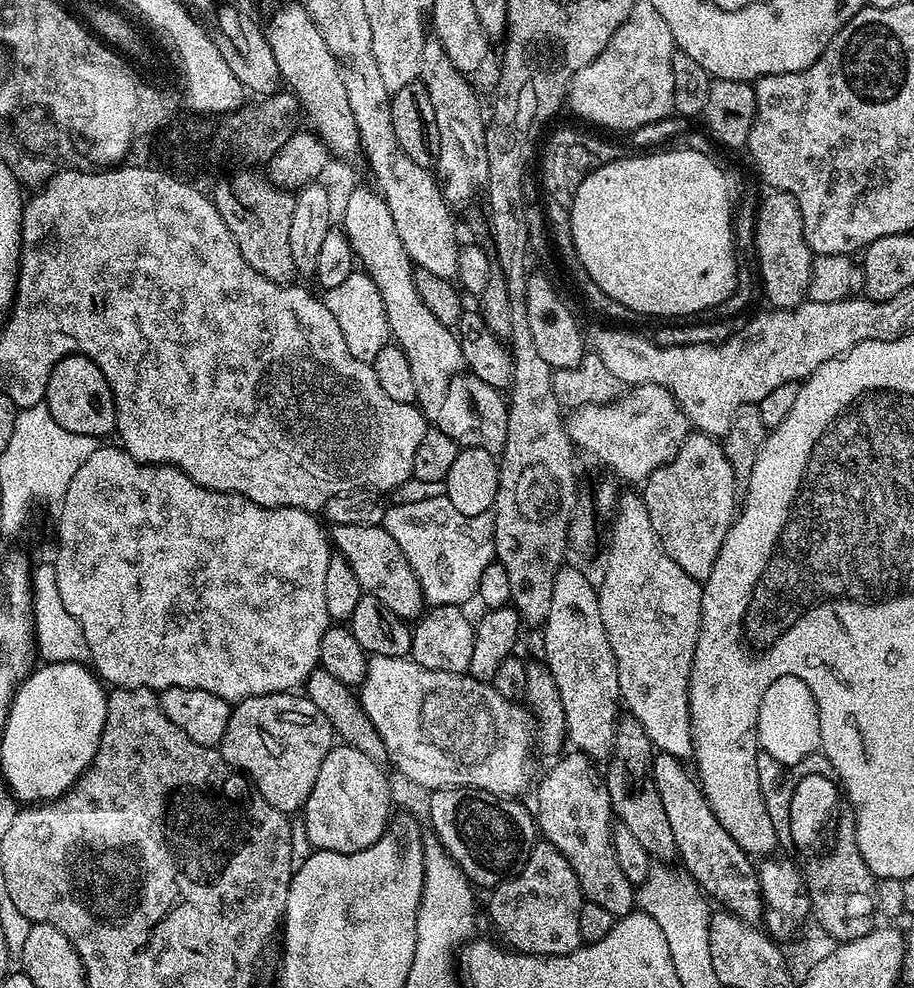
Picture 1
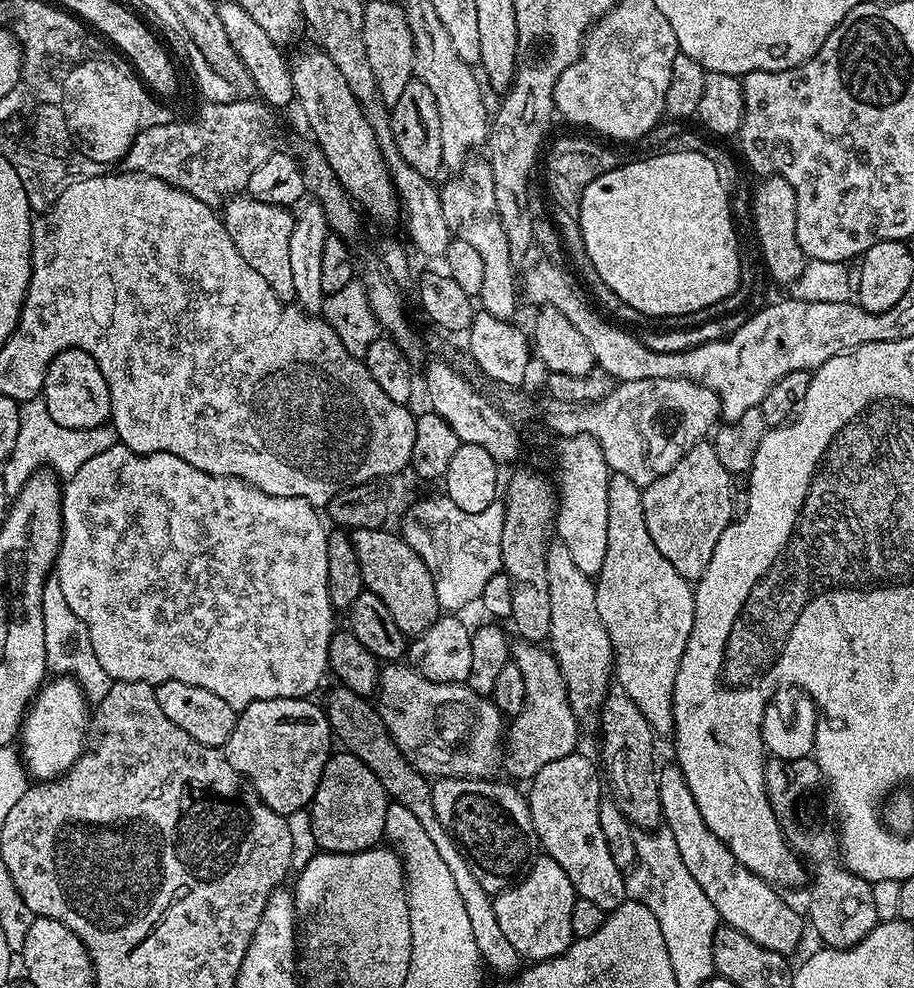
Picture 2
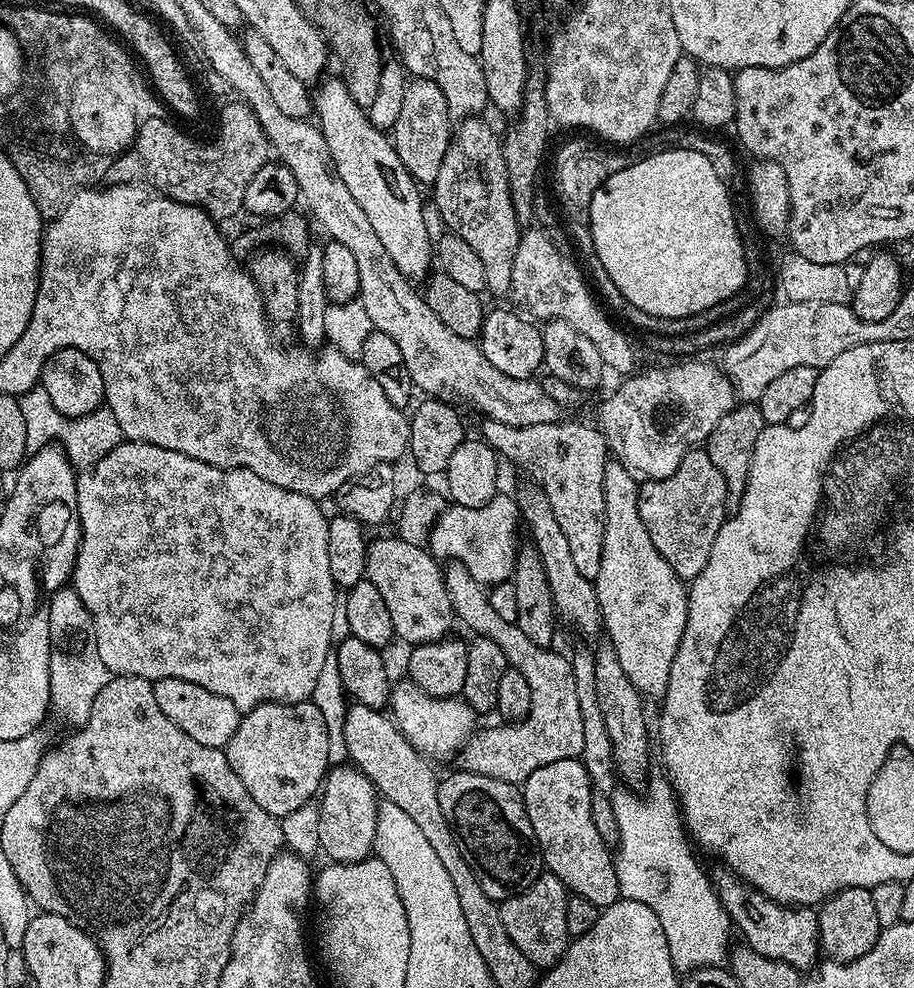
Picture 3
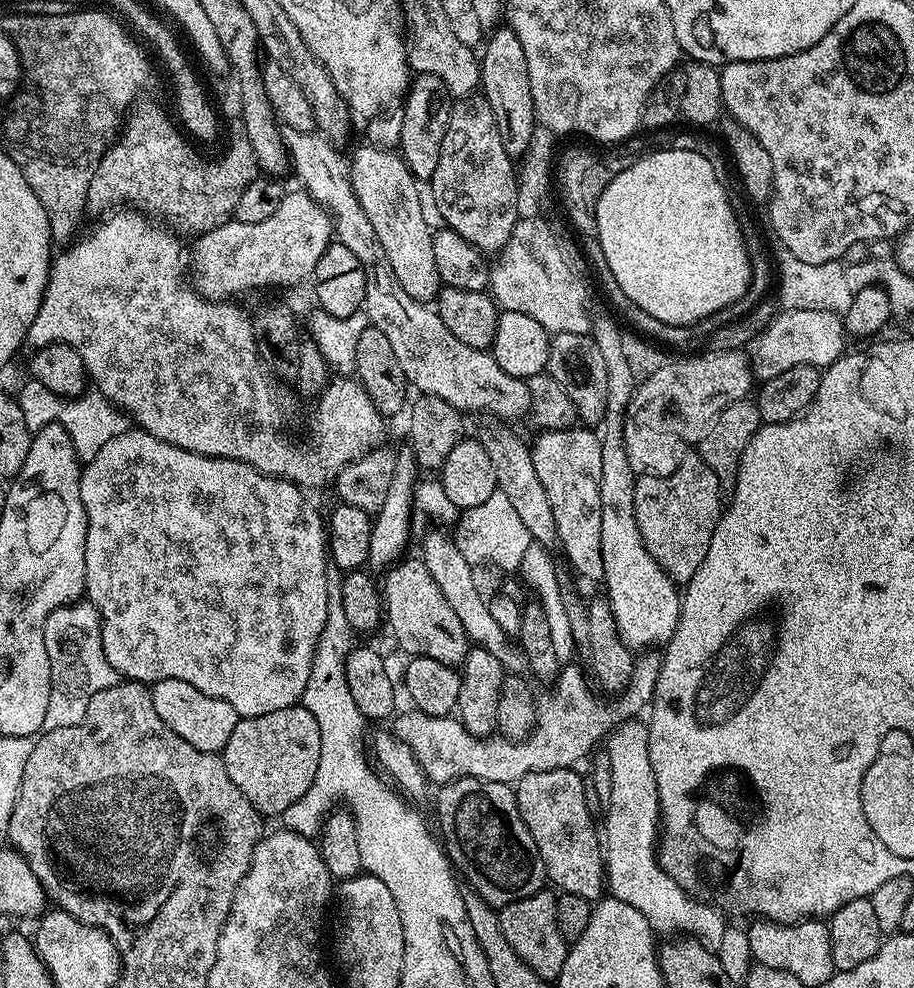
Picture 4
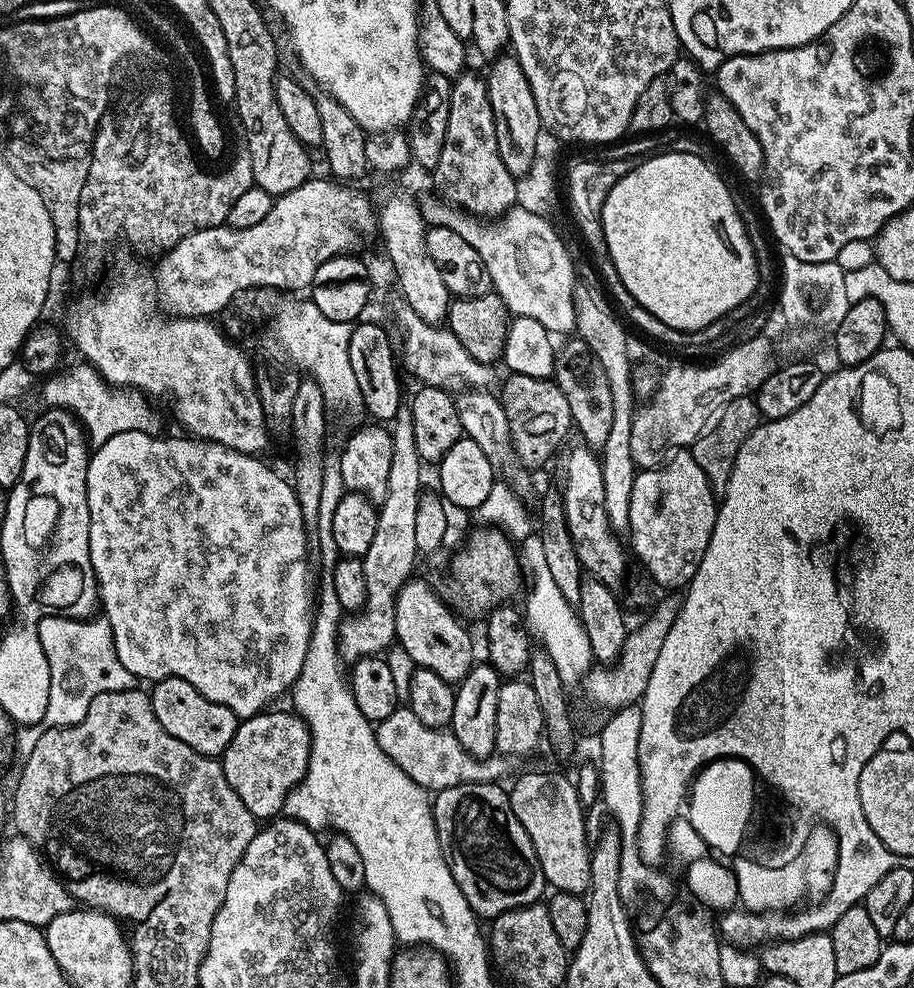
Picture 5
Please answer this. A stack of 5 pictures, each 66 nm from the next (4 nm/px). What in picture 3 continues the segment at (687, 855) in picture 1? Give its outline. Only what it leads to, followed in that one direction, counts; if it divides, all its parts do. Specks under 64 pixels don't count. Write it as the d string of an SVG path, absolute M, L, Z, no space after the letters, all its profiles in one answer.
M723 871L711 873L712 887L716 889L722 906L728 911L735 931L744 935L743 943L758 954L766 954L766 958L786 962L786 966L801 970L811 969L817 963L816 955L819 957L822 952L817 909L812 906L779 904L769 896L763 896L757 888L751 888L735 872Z

